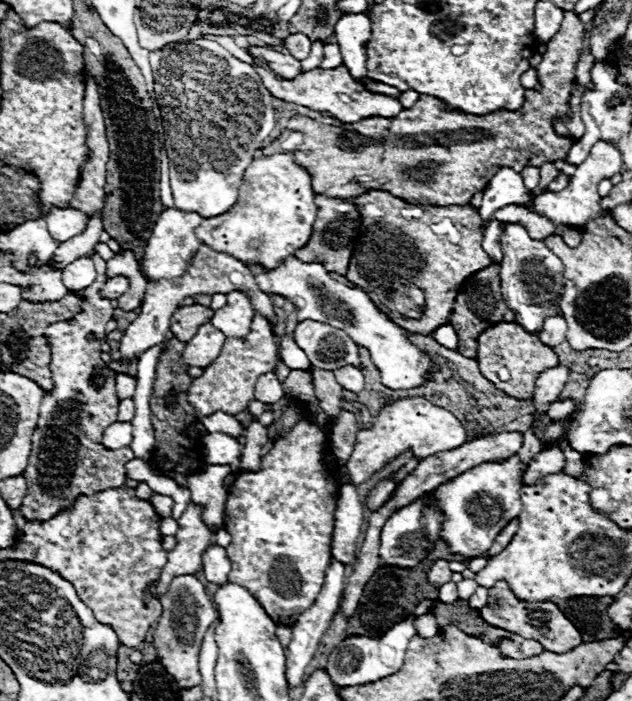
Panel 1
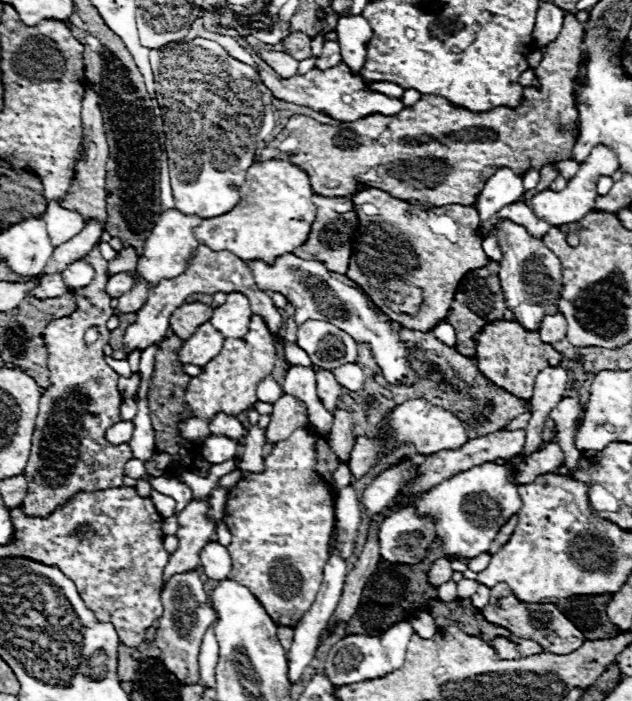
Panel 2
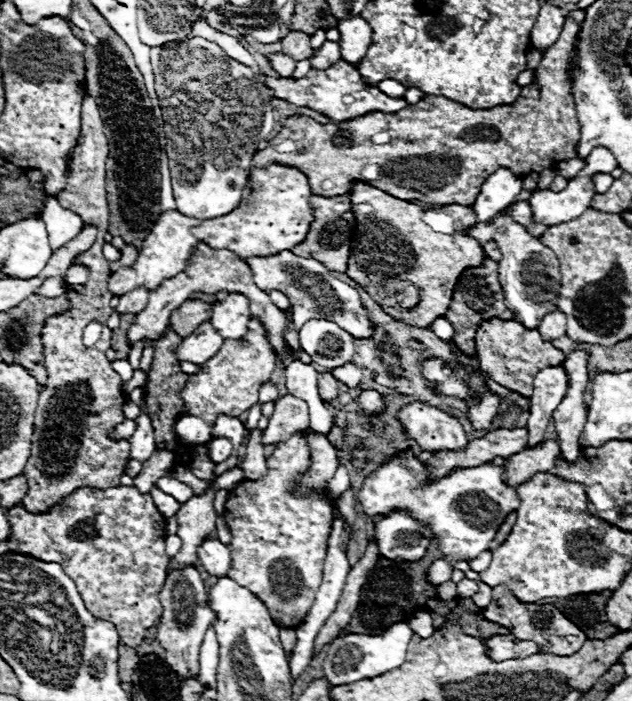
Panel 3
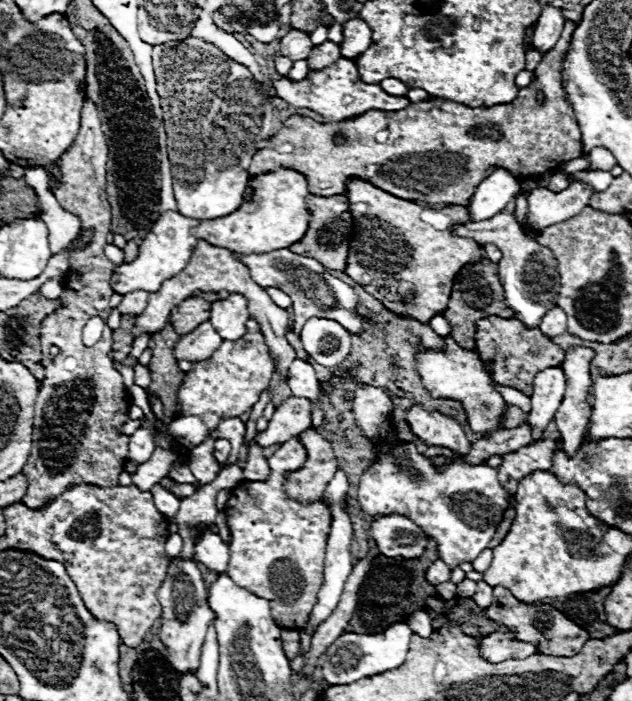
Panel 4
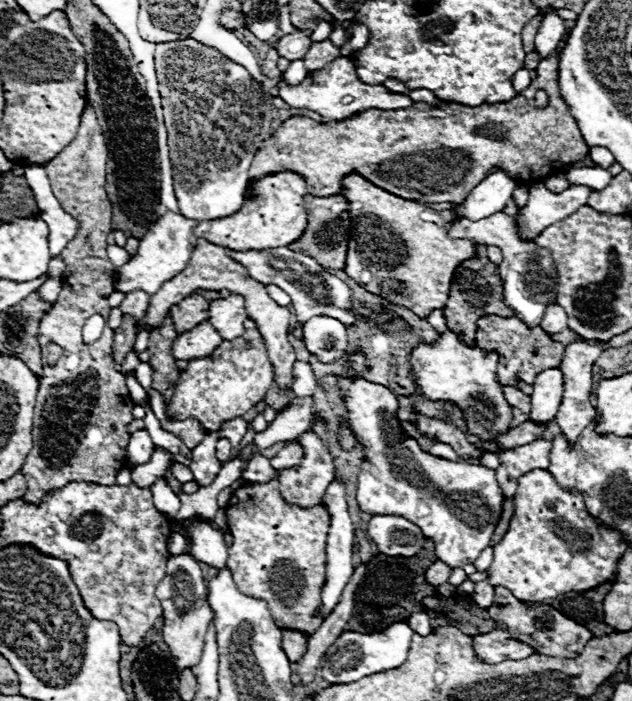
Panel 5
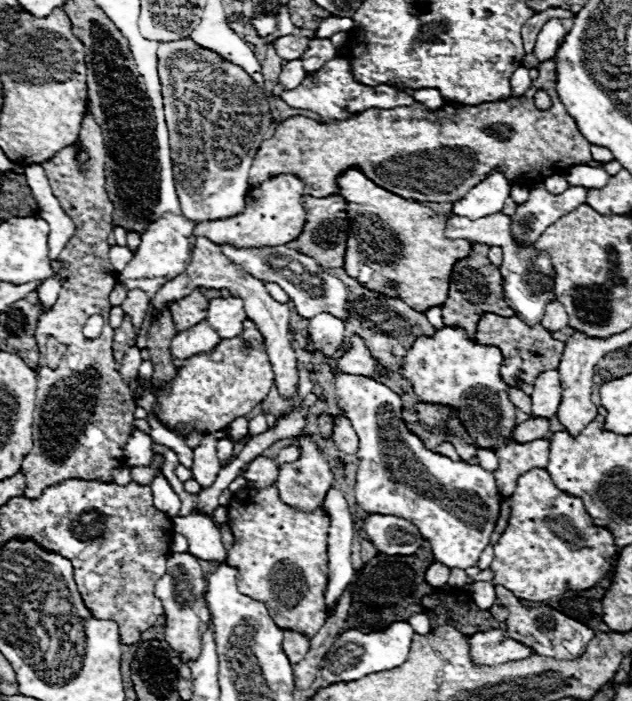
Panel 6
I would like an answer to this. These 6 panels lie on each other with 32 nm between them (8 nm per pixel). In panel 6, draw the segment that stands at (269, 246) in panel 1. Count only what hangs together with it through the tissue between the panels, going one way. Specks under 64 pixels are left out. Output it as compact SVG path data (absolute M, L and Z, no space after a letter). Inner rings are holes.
M282 174L266 180L258 188L252 188L246 196L246 212L242 216L226 218L226 220L210 220L198 222L194 226L194 236L206 236L214 240L214 244L230 242L238 248L252 246L282 246L290 240L298 238L306 224L306 210L302 208L300 198L304 196L304 184L300 178L292 174Z

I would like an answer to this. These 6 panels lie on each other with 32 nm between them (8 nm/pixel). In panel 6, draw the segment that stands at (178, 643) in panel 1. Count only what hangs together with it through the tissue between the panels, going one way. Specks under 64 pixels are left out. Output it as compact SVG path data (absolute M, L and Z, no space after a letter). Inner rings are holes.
M174 552L174 554L170 554L166 574L156 582L154 596L164 606L166 642L176 652L182 654L182 662L194 660L194 656L198 656L198 652L200 652L200 636L210 624L210 612L208 612L204 594L206 594L206 578L202 574L200 560L190 552Z

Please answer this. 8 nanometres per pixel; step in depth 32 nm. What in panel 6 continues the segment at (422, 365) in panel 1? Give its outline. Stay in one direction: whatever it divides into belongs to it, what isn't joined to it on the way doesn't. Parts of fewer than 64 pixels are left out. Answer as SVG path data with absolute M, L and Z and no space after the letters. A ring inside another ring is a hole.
M218 244L218 246L228 260L246 268L246 272L250 272L252 276L258 276L258 280L280 284L280 288L292 298L300 316L312 318L318 312L330 312L342 320L346 318L346 286L338 278L326 274L324 268L320 268L308 256L294 252L288 246L274 246L274 248L270 248L270 246L236 248L232 244Z

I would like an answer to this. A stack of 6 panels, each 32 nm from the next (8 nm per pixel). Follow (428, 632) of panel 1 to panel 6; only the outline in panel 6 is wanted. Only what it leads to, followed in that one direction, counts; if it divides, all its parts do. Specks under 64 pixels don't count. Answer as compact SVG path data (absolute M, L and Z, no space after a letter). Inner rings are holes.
M422 612L422 614L414 614L410 620L410 626L414 628L414 632L418 632L418 634L428 634L430 632L430 618Z

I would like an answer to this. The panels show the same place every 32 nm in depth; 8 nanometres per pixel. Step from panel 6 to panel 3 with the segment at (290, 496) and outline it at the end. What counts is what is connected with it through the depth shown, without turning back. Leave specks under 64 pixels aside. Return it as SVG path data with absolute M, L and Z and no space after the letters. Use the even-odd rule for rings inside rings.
M308 428L304 432L304 438L310 448L310 468L308 472L300 478L300 494L310 494L314 490L324 490L330 478L334 476L338 468L338 458L334 452L334 446L328 442L326 436L314 432Z

